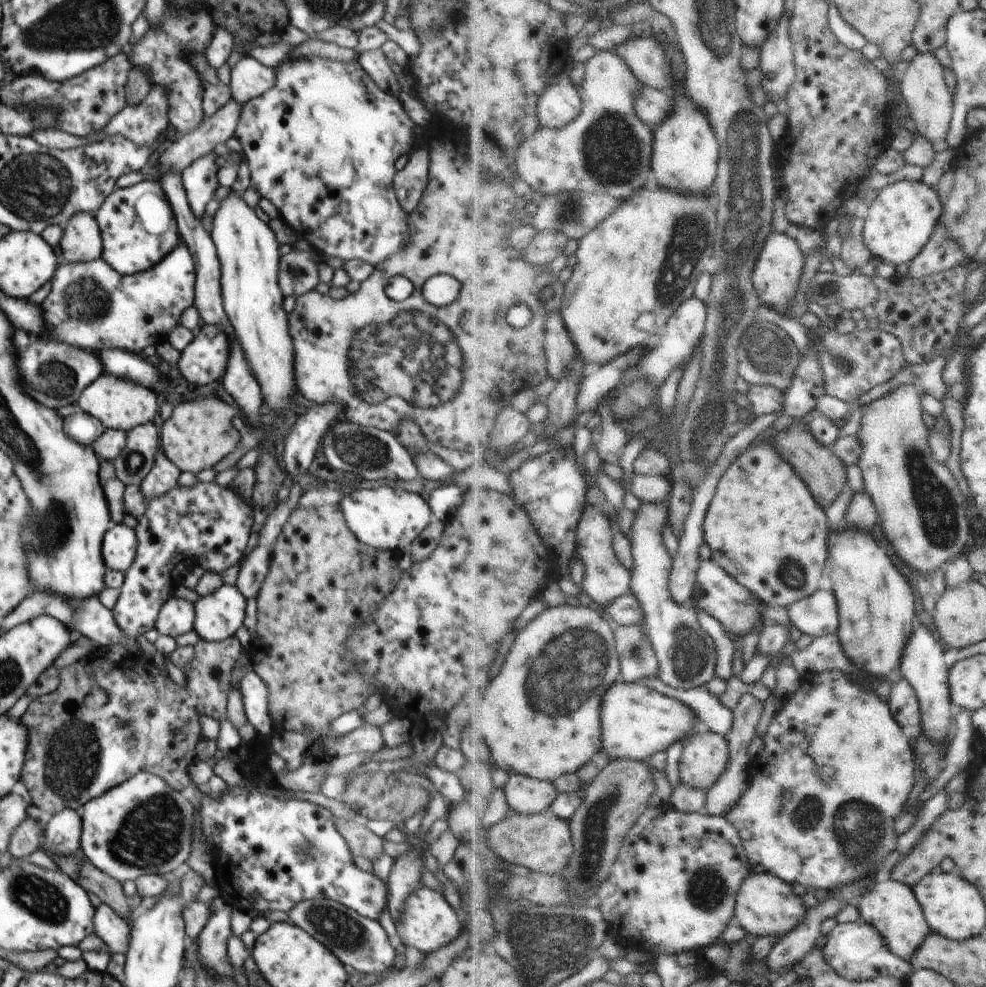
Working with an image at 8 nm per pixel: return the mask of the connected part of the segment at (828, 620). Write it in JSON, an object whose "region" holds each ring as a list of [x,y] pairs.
{"region":[[[818,590],[787,608],[792,623],[806,634],[815,638],[839,634],[840,602],[835,591]]]}

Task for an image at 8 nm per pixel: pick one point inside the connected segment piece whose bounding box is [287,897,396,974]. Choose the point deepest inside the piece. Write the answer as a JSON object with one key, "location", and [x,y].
{"location":[357,941]}

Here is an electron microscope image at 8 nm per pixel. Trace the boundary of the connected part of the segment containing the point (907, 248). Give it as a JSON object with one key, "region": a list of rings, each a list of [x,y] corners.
{"region":[[[903,180],[884,187],[870,206],[865,226],[865,241],[875,256],[881,257],[884,262],[888,261],[897,265],[912,264],[914,257],[920,254],[929,243],[934,228],[937,228],[938,218],[942,214],[939,195],[937,190],[932,190],[930,185],[922,181]]]}

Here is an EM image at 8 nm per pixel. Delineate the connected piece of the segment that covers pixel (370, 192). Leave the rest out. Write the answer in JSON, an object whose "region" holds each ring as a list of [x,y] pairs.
{"region":[[[294,58],[286,59],[284,64],[276,70],[276,82],[274,86],[263,92],[260,96],[245,102],[239,116],[238,124],[235,130],[236,140],[242,144],[250,169],[250,182],[260,194],[261,198],[266,198],[278,209],[280,218],[284,221],[293,232],[298,232],[298,236],[306,236],[306,240],[314,240],[314,244],[326,244],[322,252],[336,256],[344,261],[350,259],[362,260],[366,264],[372,264],[376,267],[383,263],[386,258],[390,258],[396,252],[400,252],[410,238],[410,224],[408,216],[400,201],[397,199],[393,178],[395,175],[395,162],[400,156],[410,155],[416,144],[412,140],[412,128],[414,121],[410,119],[402,103],[394,96],[384,92],[372,81],[368,73],[362,69],[358,60],[354,62],[338,62],[328,60],[328,58]]]}

